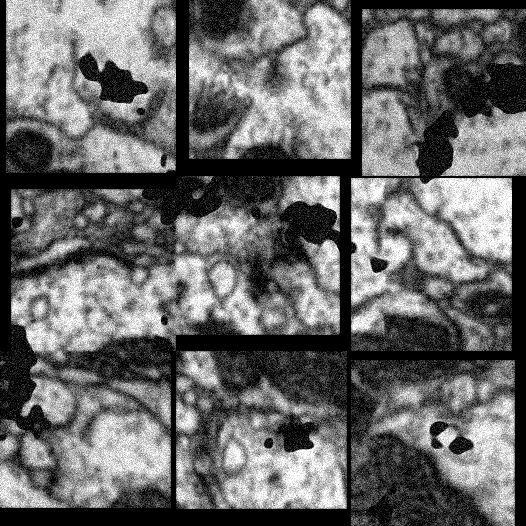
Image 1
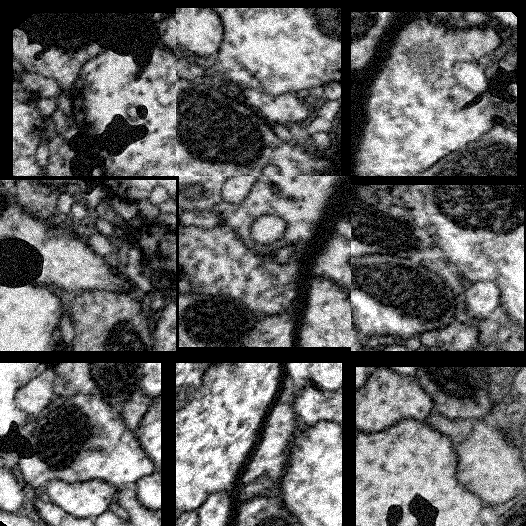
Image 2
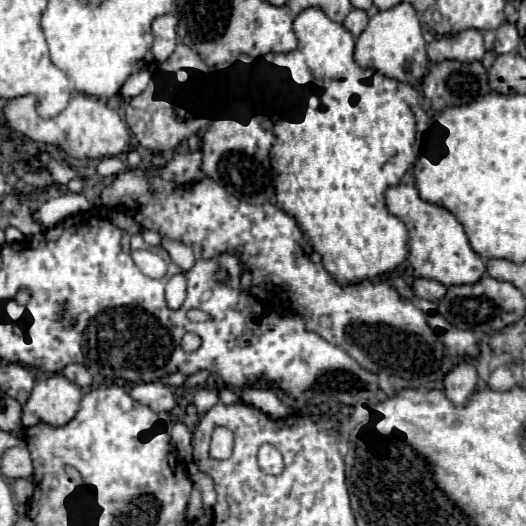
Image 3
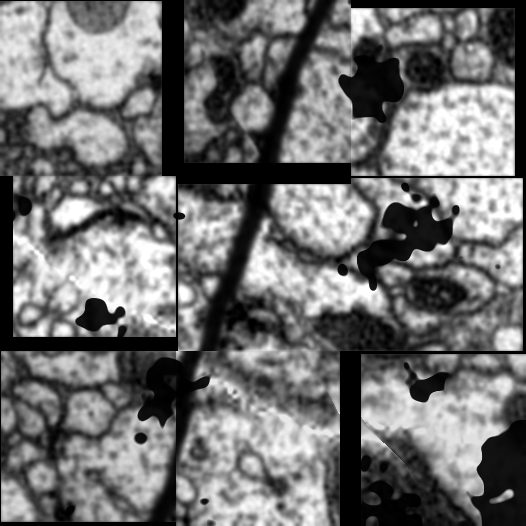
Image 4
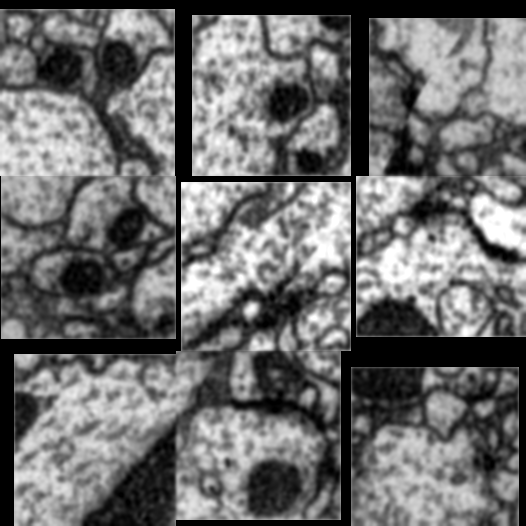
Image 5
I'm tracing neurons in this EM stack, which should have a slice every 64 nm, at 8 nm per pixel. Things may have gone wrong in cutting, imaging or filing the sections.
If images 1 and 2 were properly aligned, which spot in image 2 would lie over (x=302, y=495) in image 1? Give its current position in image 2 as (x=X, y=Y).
(x=396, y=127)

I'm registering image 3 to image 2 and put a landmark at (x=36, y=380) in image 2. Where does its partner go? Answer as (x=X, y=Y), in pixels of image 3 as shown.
(x=154, y=39)

